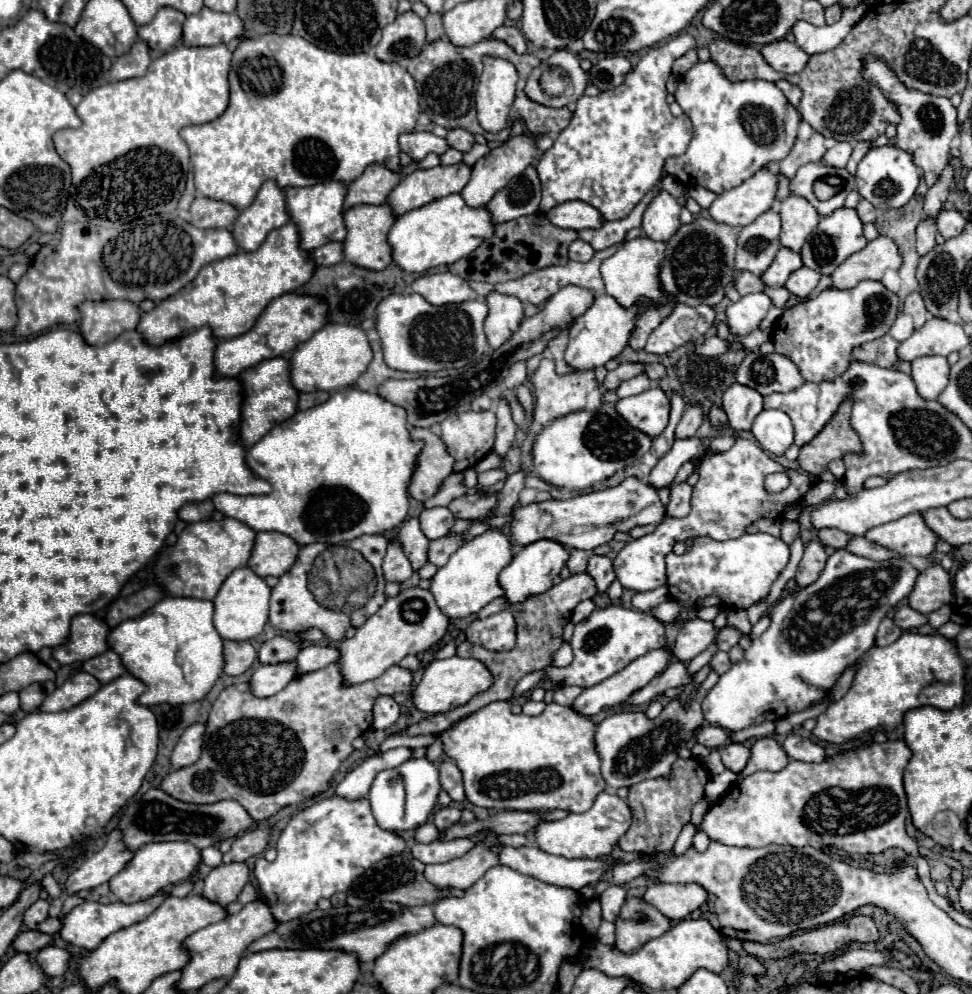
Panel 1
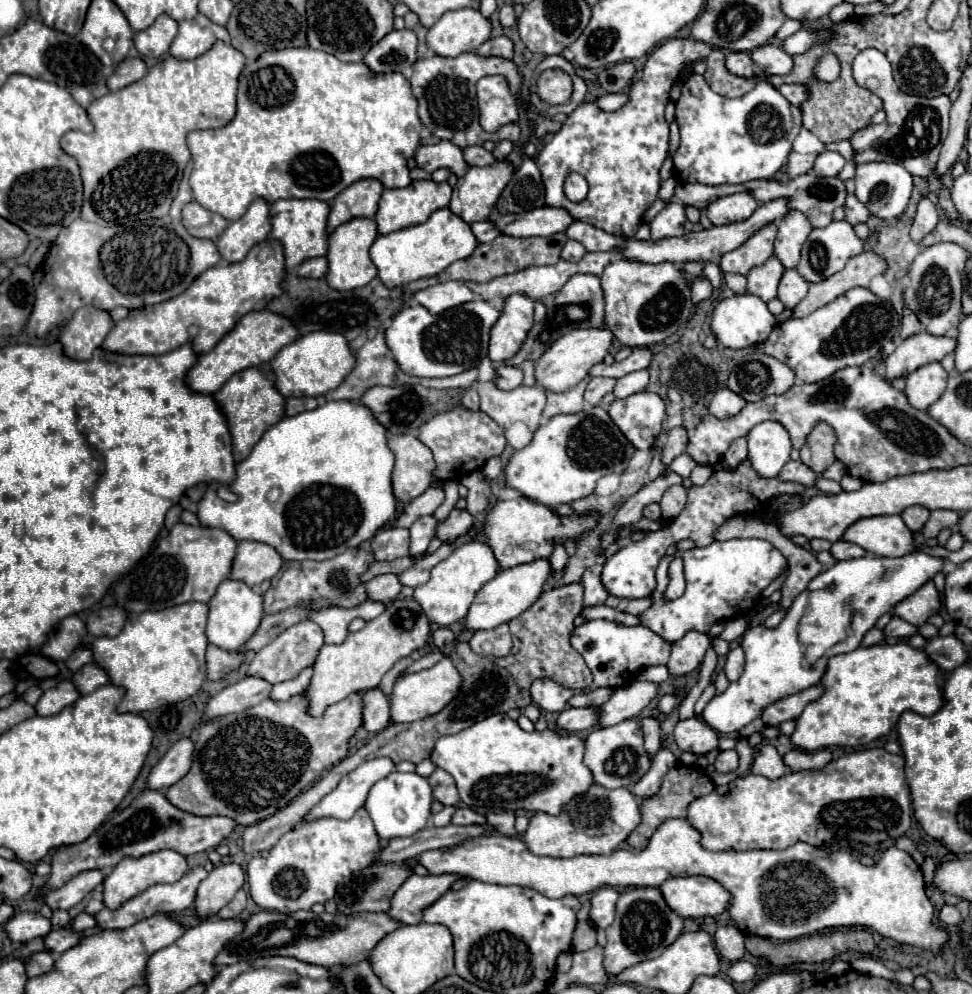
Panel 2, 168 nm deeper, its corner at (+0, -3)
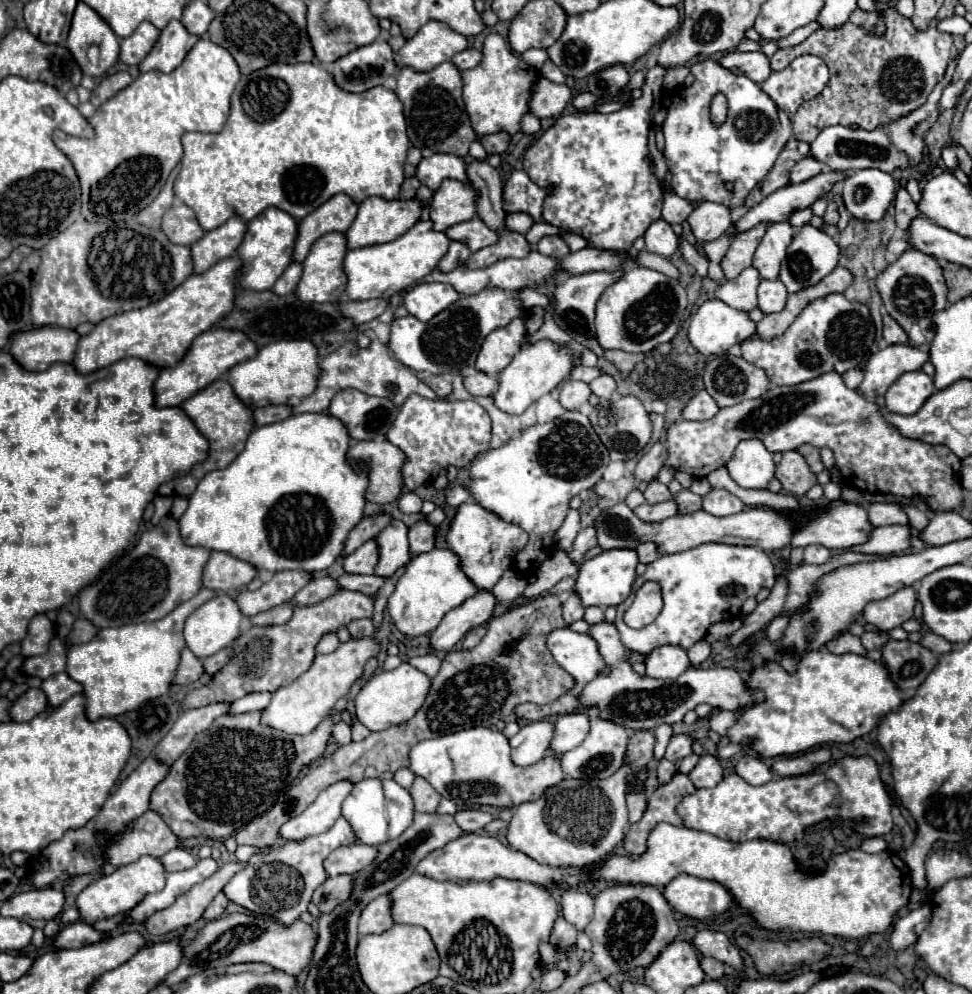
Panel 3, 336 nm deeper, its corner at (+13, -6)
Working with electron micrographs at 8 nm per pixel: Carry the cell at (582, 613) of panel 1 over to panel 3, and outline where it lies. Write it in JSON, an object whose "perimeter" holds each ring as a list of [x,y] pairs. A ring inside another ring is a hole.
{"perimeter":[[[601,622],[591,626],[589,636],[597,642],[599,654],[603,656],[609,674],[599,674],[593,682],[589,682],[579,694],[579,706],[573,712],[585,712],[591,706],[597,706],[599,718],[621,724],[627,730],[651,730],[659,724],[677,724],[683,716],[693,710],[697,704],[711,704],[713,708],[723,708],[735,712],[739,706],[747,706],[747,702],[755,702],[759,694],[751,694],[751,690],[743,690],[743,676],[735,668],[687,668],[675,680],[655,680],[649,676],[641,676],[631,668],[627,648],[619,640],[619,632],[615,624]]]}

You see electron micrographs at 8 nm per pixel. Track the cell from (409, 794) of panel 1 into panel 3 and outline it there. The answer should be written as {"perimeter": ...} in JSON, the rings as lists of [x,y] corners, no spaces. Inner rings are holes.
{"perimeter":[[[367,778],[353,786],[349,796],[343,800],[343,818],[351,824],[353,834],[367,846],[379,846],[383,842],[399,838],[413,822],[413,798],[409,790],[401,788],[395,780]]]}

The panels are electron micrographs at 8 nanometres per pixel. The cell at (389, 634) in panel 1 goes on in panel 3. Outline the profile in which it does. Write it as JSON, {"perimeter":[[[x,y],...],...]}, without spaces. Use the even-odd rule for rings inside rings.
{"perimeter":[[[361,638],[339,644],[339,648],[327,656],[317,654],[307,672],[303,672],[295,682],[273,692],[269,706],[261,712],[261,724],[285,734],[311,734],[329,716],[335,702],[351,690],[353,682],[361,676],[365,662],[371,656],[377,656],[377,652],[379,646],[373,638]]]}

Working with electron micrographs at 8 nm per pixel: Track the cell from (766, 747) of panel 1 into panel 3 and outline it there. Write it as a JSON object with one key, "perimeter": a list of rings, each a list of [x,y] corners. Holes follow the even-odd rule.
{"perimeter":[[[745,754],[737,766],[735,766],[735,772],[751,786],[761,786],[761,784],[767,784],[769,780],[773,780],[773,774],[771,770],[763,764],[761,758],[757,756],[749,756]]]}

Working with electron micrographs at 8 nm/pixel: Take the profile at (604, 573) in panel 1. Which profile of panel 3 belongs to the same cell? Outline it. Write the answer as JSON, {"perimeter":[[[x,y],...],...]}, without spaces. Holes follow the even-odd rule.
{"perimeter":[[[569,594],[567,602],[563,604],[563,620],[565,620],[565,626],[581,620],[583,618],[583,612],[585,612],[585,608],[581,606],[577,594]]]}

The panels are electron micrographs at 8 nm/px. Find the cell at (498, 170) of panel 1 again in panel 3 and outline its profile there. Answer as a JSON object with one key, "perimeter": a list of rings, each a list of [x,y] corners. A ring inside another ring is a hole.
{"perimeter":[[[447,180],[443,186],[435,192],[433,202],[429,206],[429,220],[433,222],[433,230],[445,232],[449,226],[455,226],[459,222],[467,222],[475,216],[475,190],[469,184]]]}

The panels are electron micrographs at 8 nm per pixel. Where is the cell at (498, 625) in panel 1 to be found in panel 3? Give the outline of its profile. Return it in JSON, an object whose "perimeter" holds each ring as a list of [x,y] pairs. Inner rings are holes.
{"perimeter":[[[477,626],[477,628],[473,628],[473,630],[469,630],[467,632],[467,636],[463,638],[463,650],[473,650],[479,642],[481,642],[481,638],[485,636],[485,628],[483,626]]]}

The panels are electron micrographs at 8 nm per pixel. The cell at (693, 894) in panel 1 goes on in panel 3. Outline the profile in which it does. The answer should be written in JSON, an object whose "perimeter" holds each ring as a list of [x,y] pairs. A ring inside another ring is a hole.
{"perimeter":[[[679,874],[663,890],[673,910],[703,920],[723,914],[733,904],[733,894],[719,882],[701,880],[689,874]]]}

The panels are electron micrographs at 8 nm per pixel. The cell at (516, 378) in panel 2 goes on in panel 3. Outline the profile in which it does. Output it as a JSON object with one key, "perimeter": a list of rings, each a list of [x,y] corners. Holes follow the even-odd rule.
{"perimeter":[[[475,372],[463,378],[463,386],[471,396],[491,396],[491,390],[495,390],[495,376]]]}

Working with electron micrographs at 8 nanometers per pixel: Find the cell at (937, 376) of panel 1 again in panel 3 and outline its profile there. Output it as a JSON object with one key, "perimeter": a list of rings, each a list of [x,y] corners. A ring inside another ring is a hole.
{"perimeter":[[[917,370],[917,372],[905,372],[899,376],[891,388],[885,392],[887,400],[887,410],[897,412],[897,414],[915,414],[929,396],[933,396],[937,390],[933,386],[933,380]]]}

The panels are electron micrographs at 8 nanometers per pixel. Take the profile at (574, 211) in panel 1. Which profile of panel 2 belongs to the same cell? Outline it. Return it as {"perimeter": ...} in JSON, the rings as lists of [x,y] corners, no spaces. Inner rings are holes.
{"perimeter":[[[540,207],[524,215],[500,215],[494,209],[490,219],[496,223],[496,227],[500,227],[502,233],[516,237],[550,237],[566,231],[574,223],[574,217],[560,207]]]}

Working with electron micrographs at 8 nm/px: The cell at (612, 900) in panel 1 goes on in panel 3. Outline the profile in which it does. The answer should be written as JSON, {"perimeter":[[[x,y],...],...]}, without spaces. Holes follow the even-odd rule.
{"perimeter":[[[565,888],[561,894],[563,918],[577,930],[583,930],[593,914],[593,896],[577,888]]]}

